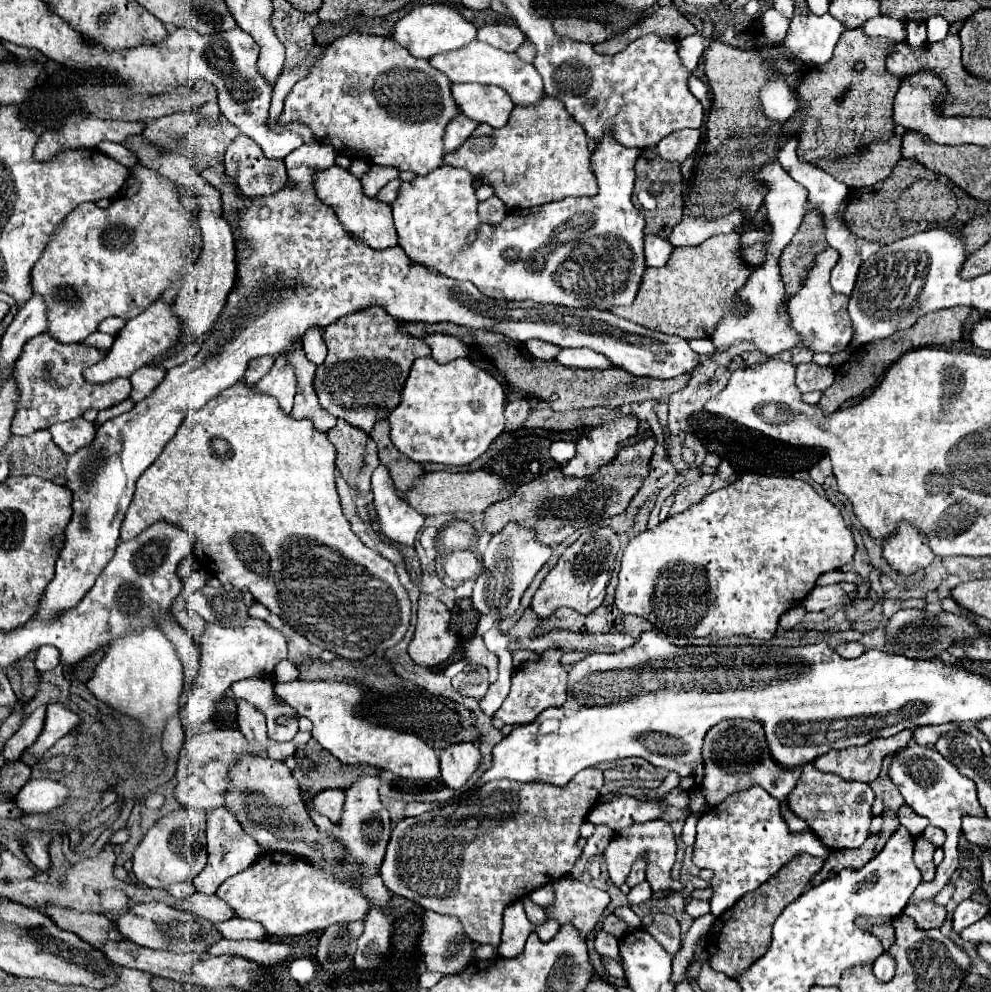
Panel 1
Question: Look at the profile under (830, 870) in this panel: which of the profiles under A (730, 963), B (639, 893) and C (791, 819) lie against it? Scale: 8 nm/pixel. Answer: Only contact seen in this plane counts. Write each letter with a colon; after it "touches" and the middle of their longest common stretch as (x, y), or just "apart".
A: touches (816, 873)
B: apart
C: apart

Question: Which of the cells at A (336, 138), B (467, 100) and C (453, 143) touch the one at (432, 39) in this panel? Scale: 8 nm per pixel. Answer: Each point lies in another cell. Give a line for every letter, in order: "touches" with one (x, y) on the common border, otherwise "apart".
A: touches (407, 50)
B: apart
C: apart

